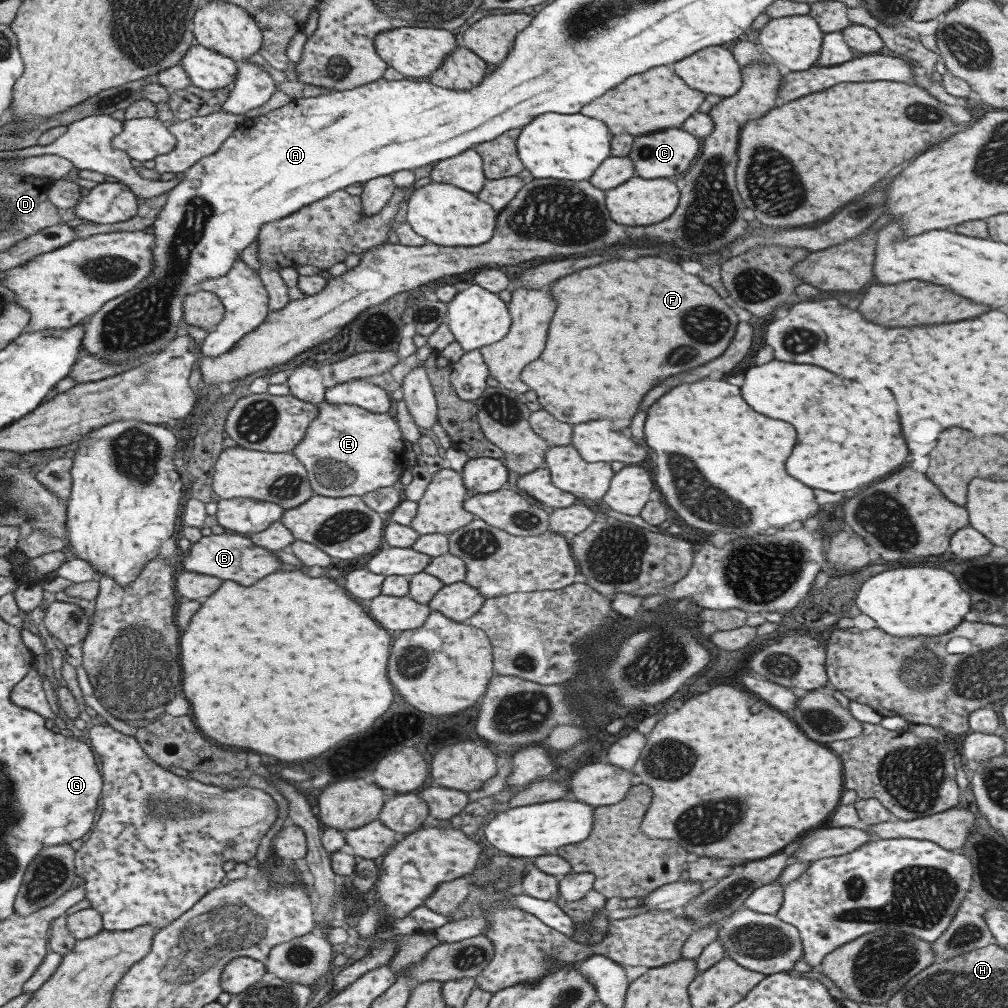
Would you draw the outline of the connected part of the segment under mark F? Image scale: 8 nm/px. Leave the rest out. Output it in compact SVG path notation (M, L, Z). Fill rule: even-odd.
M643 256L637 260L617 260L617 262L607 262L607 264L599 264L599 266L591 266L591 268L583 268L577 270L575 276L567 274L563 278L559 278L551 288L549 288L553 300L555 300L555 312L549 320L549 328L547 328L547 340L545 340L545 348L541 352L541 356L537 360L533 360L531 364L526 364L520 372L520 379L536 394L536 400L541 405L541 409L547 411L558 422L565 422L571 426L588 422L589 420L607 420L611 429L621 430L628 427L631 416L637 410L637 404L641 402L643 394L653 388L661 378L667 378L671 374L677 372L685 372L687 368L695 368L697 364L709 362L713 358L721 354L721 350L725 350L731 337L735 334L738 323L738 310L728 306L721 297L715 294L713 288L701 284L701 280L693 274L685 274L679 264L663 260L663 258L655 258L655 256Z

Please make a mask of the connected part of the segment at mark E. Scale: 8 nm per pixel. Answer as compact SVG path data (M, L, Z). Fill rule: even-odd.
M323 400L316 404L317 414L308 425L299 444L291 453L304 466L308 483L313 495L341 498L342 496L363 496L377 488L393 486L401 472L407 468L407 457L399 425L387 413L373 413L353 404L327 403Z

